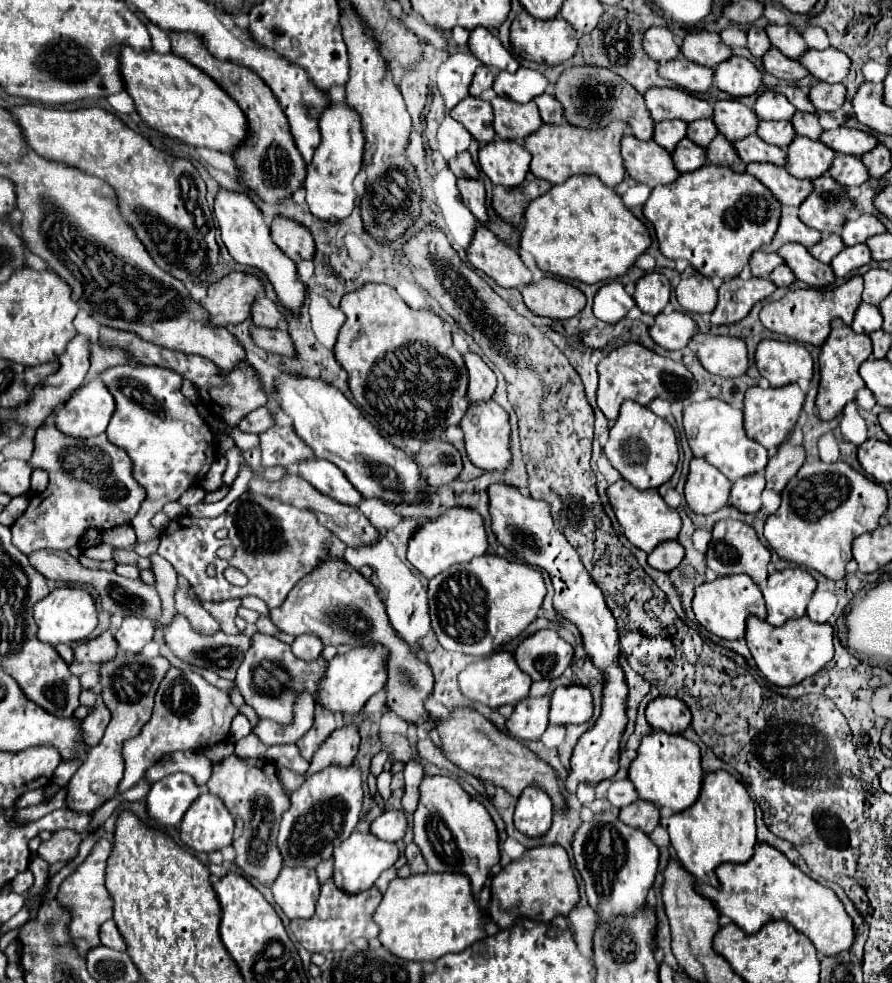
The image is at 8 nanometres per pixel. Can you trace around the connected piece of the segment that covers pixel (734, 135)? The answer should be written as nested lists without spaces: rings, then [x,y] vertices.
[[[721,100],[713,106],[713,122],[729,142],[737,142],[757,130],[757,116],[737,100]]]

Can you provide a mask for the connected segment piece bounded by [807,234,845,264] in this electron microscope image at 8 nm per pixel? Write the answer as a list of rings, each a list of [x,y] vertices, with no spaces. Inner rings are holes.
[[[831,234],[829,238],[825,238],[825,240],[821,240],[821,242],[813,244],[813,246],[809,246],[807,250],[809,250],[809,254],[811,254],[813,258],[817,258],[819,262],[829,264],[831,258],[837,256],[843,248],[845,248],[845,246],[841,244],[841,236],[839,236],[839,234]]]

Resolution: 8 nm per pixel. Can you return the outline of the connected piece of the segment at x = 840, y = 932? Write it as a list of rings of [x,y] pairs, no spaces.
[[[757,842],[755,854],[747,864],[721,864],[715,874],[719,886],[695,884],[697,892],[707,896],[719,914],[731,918],[731,922],[747,934],[755,934],[771,920],[787,920],[797,932],[805,934],[813,942],[821,956],[833,956],[851,948],[855,940],[853,922],[835,892],[805,876],[793,862],[787,860],[787,856],[783,856],[783,852],[777,852],[777,848]]]

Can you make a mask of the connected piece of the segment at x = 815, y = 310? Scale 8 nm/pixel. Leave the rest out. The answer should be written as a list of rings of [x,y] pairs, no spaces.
[[[853,276],[843,286],[837,286],[835,290],[827,288],[797,288],[789,290],[781,300],[769,302],[761,308],[759,318],[765,328],[771,332],[777,332],[781,336],[787,336],[789,340],[801,342],[801,344],[813,344],[821,346],[829,336],[829,322],[833,318],[841,318],[847,326],[853,322],[853,314],[857,306],[861,304],[861,292],[863,292],[863,278]]]

